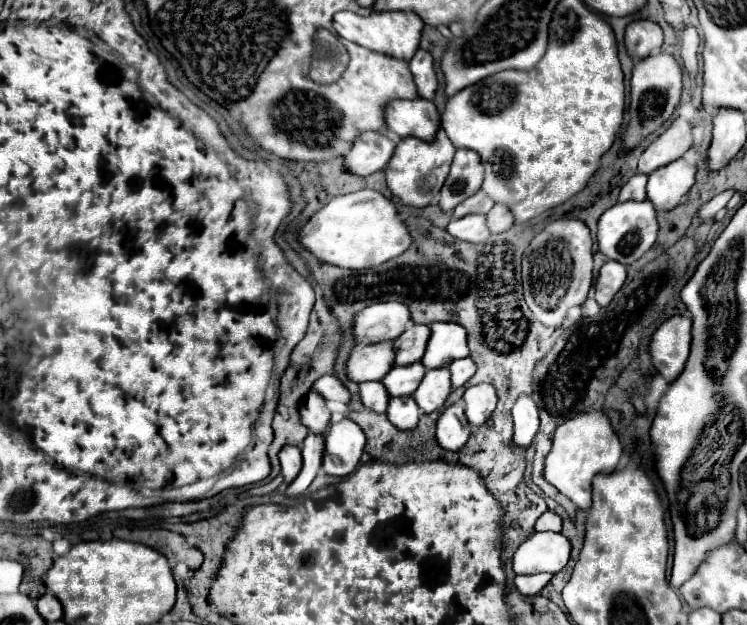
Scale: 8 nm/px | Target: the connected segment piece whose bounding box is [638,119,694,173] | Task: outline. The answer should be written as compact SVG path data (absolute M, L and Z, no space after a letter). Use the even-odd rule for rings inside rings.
M674 119L672 125L644 149L638 161L638 173L652 173L658 167L680 159L692 145L692 125L684 119Z

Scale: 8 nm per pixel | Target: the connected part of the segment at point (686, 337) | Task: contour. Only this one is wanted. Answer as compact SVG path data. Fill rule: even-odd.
M674 315L664 321L652 335L650 355L656 371L672 383L684 369L690 353L690 329L692 321L684 315Z

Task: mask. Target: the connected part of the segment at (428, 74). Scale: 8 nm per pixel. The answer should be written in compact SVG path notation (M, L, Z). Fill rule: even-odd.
M418 49L416 55L410 61L410 71L414 75L414 83L418 87L420 97L432 99L434 91L438 87L438 79L436 79L432 55L428 51L424 51L424 49Z

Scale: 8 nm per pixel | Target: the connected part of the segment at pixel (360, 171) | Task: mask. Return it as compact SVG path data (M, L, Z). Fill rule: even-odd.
M362 133L352 151L344 157L344 169L350 175L368 177L376 171L382 171L394 153L394 143L382 133Z

